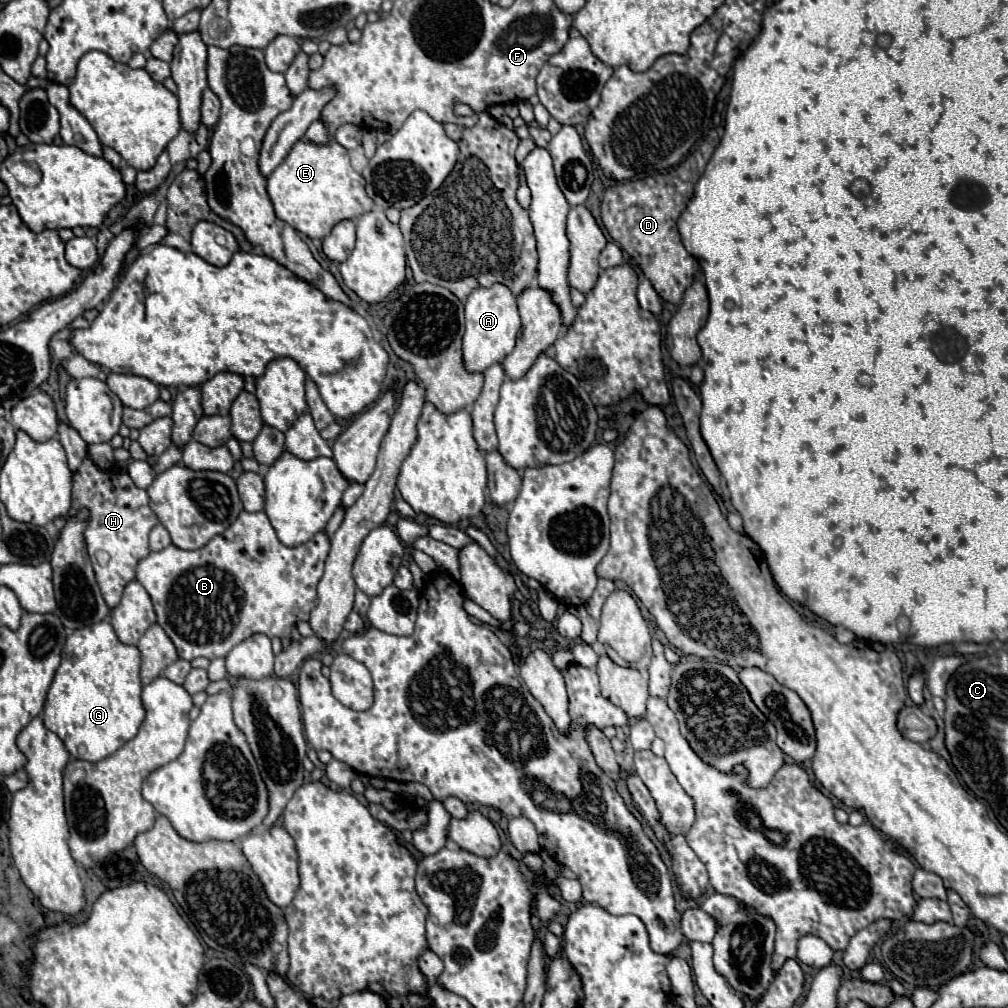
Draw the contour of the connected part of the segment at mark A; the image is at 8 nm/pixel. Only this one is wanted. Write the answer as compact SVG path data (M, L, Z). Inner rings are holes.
M494 283L492 287L476 287L466 299L466 333L462 339L466 369L486 371L490 365L502 363L504 357L514 349L518 331L520 313L516 295L504 283Z

